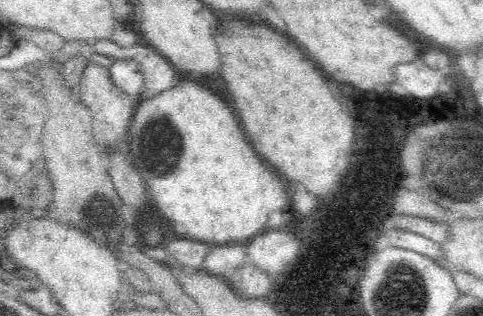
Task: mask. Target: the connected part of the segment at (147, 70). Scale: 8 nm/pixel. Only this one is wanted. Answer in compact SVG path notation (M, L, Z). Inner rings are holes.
M156 51L152 55L147 55L140 61L141 73L144 77L144 85L148 91L158 94L161 91L172 88L174 77L176 77L176 67L164 59L162 54Z

